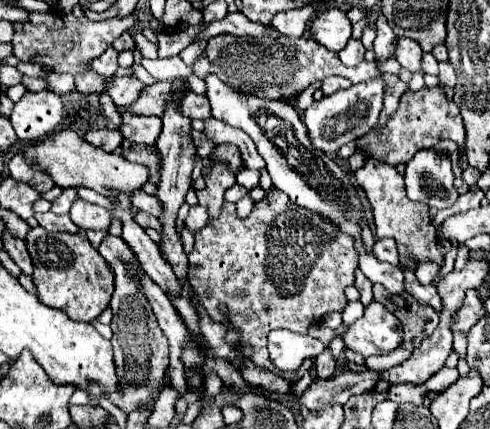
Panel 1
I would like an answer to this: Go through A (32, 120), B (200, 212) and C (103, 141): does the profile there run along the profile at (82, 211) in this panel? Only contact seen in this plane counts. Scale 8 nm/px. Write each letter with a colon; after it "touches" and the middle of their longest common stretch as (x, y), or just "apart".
A: apart
B: apart
C: apart

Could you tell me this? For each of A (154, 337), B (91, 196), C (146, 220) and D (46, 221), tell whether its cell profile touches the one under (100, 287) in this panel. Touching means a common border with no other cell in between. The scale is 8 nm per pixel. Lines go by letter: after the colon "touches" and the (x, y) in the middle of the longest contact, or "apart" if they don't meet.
A: touches (113, 274)
B: apart
C: apart
D: touches (57, 231)

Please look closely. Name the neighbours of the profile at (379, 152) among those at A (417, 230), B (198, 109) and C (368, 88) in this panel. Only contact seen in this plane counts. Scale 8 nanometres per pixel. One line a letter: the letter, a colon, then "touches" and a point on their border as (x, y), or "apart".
A: touches (381, 162)
B: apart
C: touches (366, 132)

